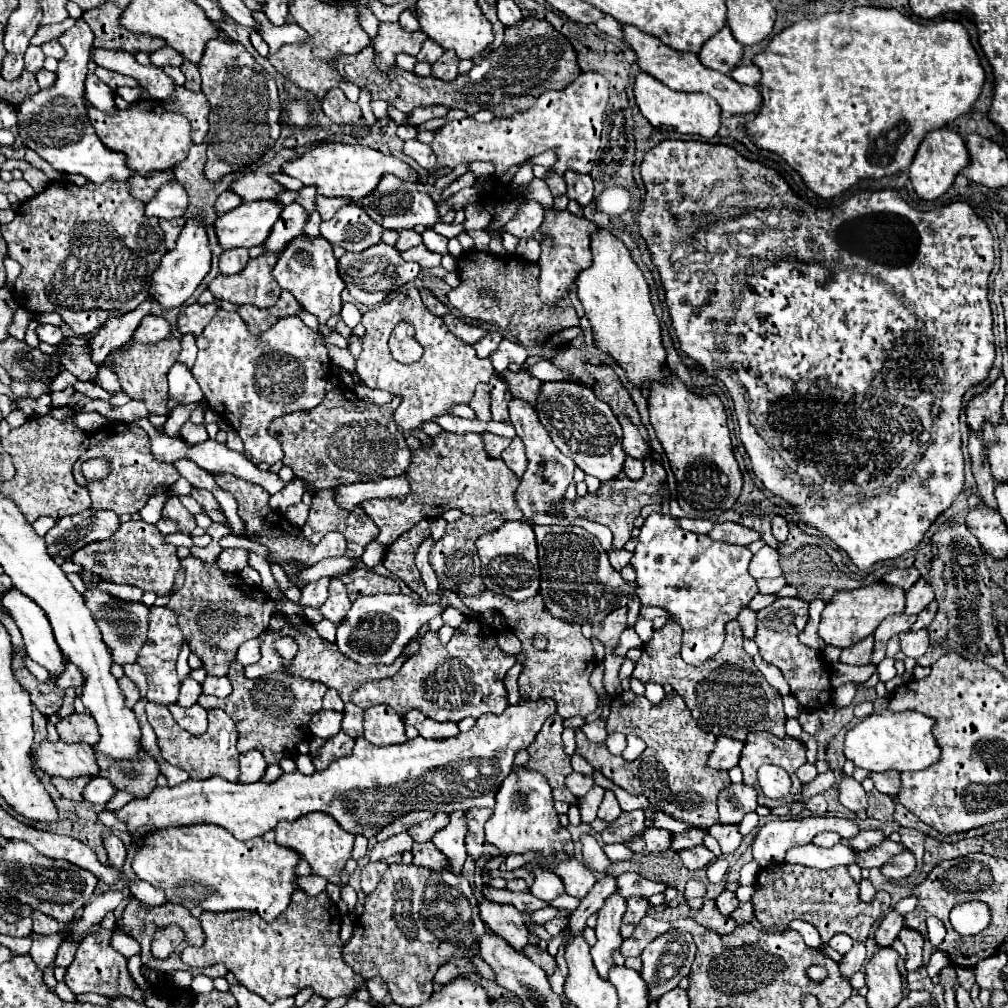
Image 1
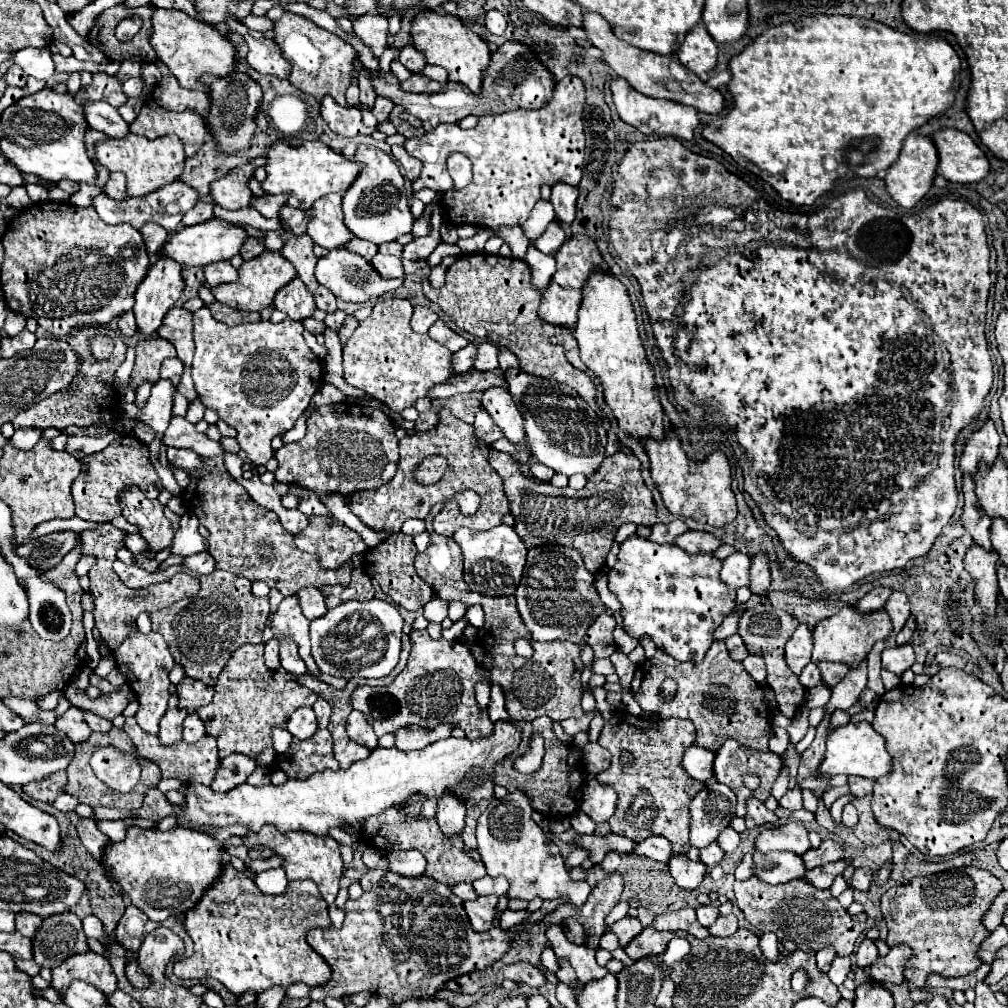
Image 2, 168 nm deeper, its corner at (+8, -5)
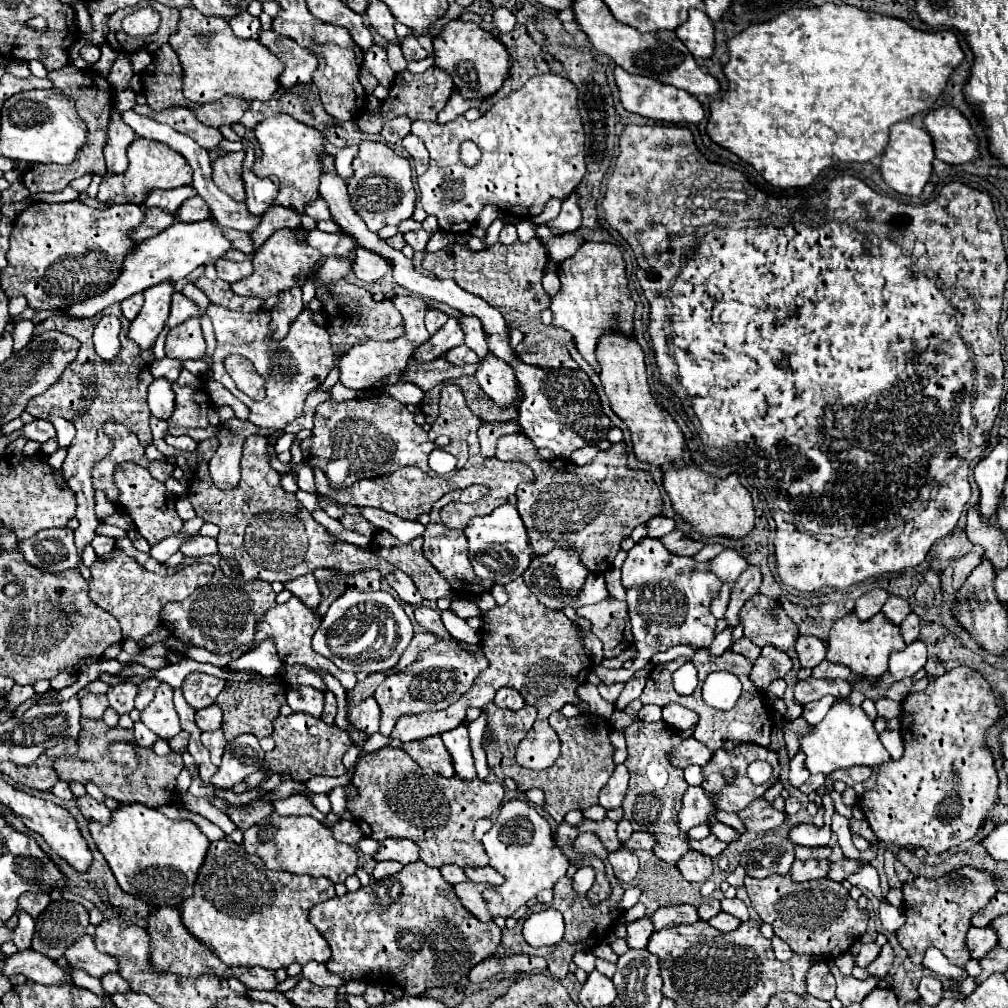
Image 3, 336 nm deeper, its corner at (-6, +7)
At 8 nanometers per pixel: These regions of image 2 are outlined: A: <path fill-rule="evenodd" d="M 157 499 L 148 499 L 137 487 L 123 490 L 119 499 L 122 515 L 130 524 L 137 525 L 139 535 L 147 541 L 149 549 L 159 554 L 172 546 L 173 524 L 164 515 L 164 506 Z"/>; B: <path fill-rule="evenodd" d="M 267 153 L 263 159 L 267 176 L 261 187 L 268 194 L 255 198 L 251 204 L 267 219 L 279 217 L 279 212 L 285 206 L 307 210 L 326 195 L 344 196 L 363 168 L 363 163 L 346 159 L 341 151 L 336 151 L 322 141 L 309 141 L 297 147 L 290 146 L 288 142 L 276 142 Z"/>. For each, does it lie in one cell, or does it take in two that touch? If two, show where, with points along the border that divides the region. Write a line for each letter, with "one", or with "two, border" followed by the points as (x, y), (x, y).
A: one
B: two, border (268, 194), (286, 193), (288, 195), (287, 205)

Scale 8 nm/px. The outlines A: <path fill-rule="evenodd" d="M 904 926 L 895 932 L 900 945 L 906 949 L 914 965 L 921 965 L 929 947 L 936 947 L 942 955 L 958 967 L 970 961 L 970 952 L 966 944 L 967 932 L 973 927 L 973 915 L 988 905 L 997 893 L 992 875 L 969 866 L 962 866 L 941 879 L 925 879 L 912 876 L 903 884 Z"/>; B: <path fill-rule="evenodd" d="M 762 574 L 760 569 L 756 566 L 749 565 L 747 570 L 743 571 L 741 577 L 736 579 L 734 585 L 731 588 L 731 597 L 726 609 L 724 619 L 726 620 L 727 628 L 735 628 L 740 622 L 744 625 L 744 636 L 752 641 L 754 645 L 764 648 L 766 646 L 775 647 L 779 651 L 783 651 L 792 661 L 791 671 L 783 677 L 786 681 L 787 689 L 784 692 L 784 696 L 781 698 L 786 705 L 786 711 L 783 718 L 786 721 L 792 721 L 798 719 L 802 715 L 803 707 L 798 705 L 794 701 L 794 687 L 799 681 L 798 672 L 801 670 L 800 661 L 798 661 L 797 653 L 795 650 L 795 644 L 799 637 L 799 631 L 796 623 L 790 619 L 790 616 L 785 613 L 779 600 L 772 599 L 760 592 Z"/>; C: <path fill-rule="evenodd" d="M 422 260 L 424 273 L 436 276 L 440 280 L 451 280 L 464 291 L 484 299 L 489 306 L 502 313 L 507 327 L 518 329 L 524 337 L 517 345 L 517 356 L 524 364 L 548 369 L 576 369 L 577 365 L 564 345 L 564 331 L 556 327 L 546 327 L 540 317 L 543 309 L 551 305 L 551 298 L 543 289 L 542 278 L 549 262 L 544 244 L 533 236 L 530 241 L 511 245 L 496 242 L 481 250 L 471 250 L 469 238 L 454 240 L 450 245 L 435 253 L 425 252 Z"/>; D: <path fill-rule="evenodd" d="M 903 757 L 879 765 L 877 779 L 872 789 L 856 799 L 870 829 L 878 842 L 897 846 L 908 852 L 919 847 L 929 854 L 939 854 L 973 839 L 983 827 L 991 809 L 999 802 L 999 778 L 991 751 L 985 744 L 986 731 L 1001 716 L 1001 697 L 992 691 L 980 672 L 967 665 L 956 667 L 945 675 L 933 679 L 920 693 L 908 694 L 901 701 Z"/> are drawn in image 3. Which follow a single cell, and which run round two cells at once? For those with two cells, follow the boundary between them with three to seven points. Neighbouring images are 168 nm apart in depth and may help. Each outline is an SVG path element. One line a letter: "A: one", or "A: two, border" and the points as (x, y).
A: one
B: two, border (759, 592), (750, 596), (741, 605), (738, 611), (739, 621)
C: one
D: one

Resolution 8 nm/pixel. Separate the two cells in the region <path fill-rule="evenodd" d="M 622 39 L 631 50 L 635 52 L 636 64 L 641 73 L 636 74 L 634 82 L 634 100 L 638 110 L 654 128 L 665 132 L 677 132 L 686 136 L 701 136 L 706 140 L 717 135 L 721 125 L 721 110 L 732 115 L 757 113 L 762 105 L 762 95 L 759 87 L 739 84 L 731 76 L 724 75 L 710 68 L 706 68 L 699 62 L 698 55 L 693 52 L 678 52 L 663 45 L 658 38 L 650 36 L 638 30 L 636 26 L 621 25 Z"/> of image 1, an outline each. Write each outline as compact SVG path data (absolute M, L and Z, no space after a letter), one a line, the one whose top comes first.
M623 24L621 31L623 42L635 52L635 63L638 64L641 73L650 74L661 84L668 86L669 90L710 95L715 102L718 102L721 110L732 115L757 113L762 105L759 87L739 84L729 75L706 68L699 62L697 54L670 49L670 47L663 45L658 38L641 32L636 26Z
M636 74L635 80L633 87L635 104L654 128L686 136L701 136L706 140L717 135L722 121L721 109L718 102L715 102L710 95L669 90L668 86L664 86L650 74Z

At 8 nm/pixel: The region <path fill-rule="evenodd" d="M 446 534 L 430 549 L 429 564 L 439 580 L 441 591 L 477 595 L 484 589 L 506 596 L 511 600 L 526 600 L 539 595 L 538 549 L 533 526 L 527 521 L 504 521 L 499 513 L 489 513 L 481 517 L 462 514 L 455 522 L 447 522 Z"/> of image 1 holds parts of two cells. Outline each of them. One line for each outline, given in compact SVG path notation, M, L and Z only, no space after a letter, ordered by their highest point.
M489 513L481 517L473 517L462 514L455 522L447 522L446 534L442 536L430 549L428 557L429 564L439 580L441 591L463 593L466 595L477 595L486 589L481 576L481 565L479 565L478 551L475 543L479 536L491 530L496 530L504 520L499 513Z
M504 521L496 530L479 536L475 543L481 576L487 590L511 600L526 600L539 595L538 549L533 526L527 521Z

